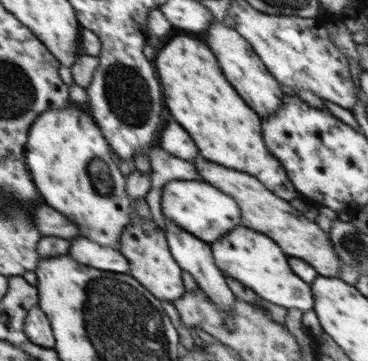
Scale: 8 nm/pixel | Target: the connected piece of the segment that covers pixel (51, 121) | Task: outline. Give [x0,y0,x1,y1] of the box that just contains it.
[24,104,133,249]

